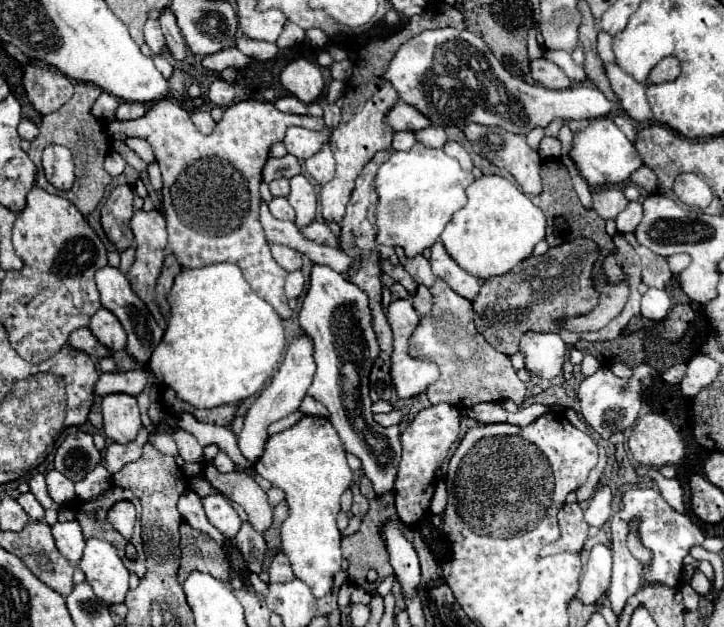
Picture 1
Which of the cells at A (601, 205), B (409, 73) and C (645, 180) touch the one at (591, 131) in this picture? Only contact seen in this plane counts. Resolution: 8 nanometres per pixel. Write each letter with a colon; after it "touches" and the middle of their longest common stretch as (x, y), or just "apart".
A: touches (608, 185)
B: touches (600, 116)
C: touches (634, 171)

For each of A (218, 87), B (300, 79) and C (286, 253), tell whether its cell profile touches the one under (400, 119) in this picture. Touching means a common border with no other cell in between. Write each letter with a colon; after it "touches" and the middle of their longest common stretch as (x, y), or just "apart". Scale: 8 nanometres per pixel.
A: apart
B: apart
C: apart

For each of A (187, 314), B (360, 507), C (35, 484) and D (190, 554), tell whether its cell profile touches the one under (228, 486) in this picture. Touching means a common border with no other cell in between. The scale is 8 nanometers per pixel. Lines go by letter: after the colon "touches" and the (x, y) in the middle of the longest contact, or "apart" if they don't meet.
A: apart
B: apart
C: apart
D: apart

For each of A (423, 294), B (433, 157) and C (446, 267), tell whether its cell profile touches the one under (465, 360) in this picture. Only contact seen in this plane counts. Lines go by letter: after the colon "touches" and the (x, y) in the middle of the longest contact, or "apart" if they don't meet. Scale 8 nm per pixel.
A: touches (431, 299)
B: touches (404, 252)
C: touches (447, 283)

